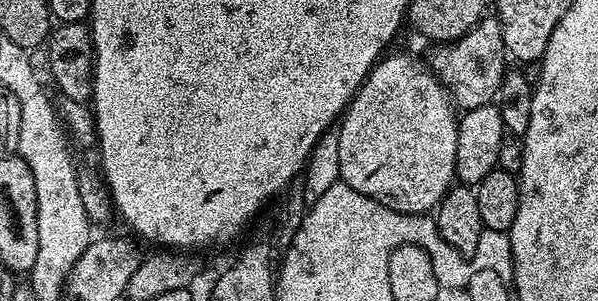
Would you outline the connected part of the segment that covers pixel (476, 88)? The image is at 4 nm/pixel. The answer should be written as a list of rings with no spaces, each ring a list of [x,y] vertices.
[[[496,17],[482,18],[478,26],[471,28],[471,32],[454,42],[438,45],[434,50],[437,51],[433,54],[431,69],[462,111],[490,105],[498,97],[501,82],[507,73],[507,51],[501,23]]]

